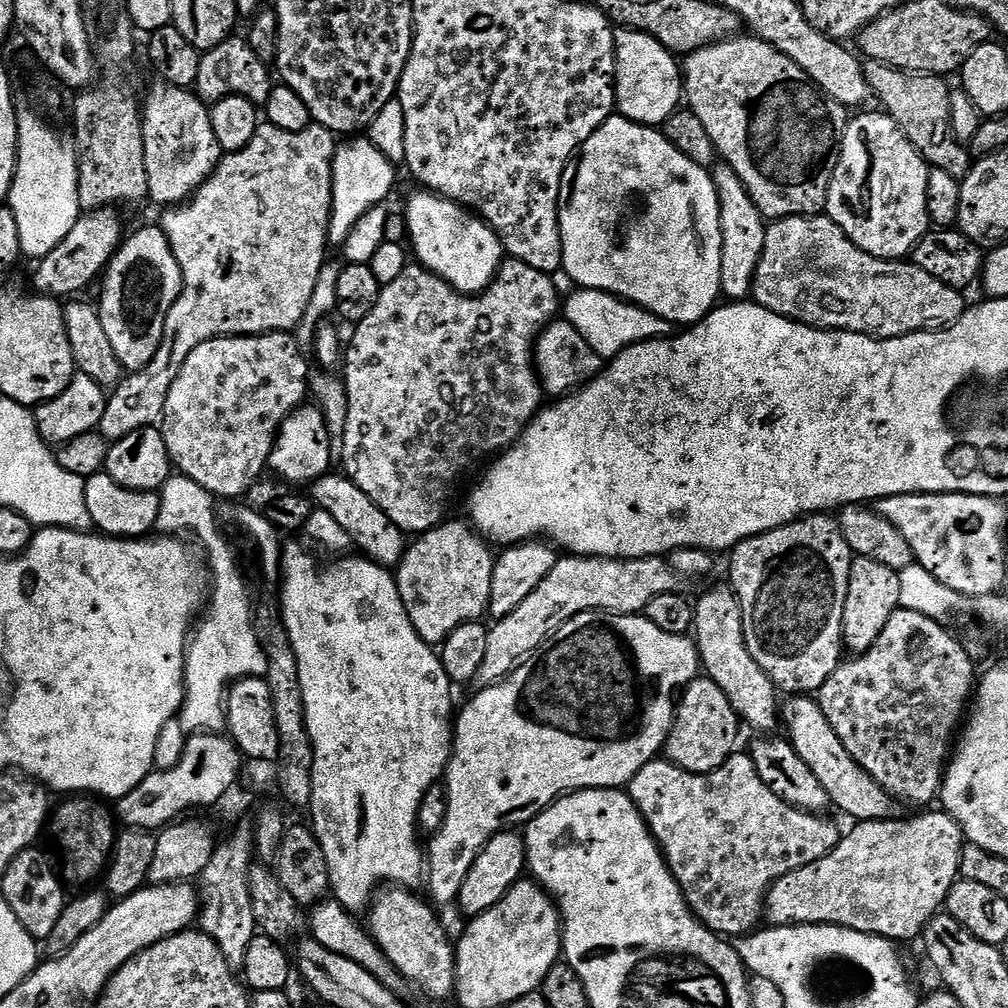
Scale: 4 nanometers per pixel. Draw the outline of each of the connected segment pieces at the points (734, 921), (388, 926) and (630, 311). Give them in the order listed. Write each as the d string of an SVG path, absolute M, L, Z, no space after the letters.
M740 755L729 756L721 768L701 776L682 770L666 758L657 758L642 766L626 785L629 798L656 839L688 907L710 931L725 938L744 938L755 933L762 920L758 906L763 905L768 887L778 878L802 866L810 866L810 862L834 850L842 835L841 829L824 820L828 818L823 815L799 812L794 806L782 802L782 798L758 778L751 755Z
M403 886L381 887L373 895L366 924L372 937L376 939L377 946L383 950L389 962L404 975L404 979L413 989L421 988L432 1000L444 1000L447 996L449 999L456 991L456 950L453 941L448 941L448 932L444 929L443 922L436 917L437 909L427 899L419 900L416 894Z
M593 288L575 289L563 303L562 316L582 334L582 338L586 338L587 345L605 360L611 360L630 345L663 339L674 332L674 326L668 320L608 292L596 291Z

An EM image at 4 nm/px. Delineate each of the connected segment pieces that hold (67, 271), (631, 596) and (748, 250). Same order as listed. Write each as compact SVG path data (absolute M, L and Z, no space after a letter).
M112 206L85 211L74 230L70 230L59 246L37 263L40 265L36 268L35 291L53 298L76 298L95 280L97 283L126 236L116 212L119 211Z
M565 555L563 558L557 559L554 570L550 570L550 574L546 574L544 581L534 590L534 594L530 594L530 598L526 598L526 602L522 602L522 606L518 606L518 610L510 610L510 614L499 617L495 621L496 625L492 624L488 628L486 658L483 659L482 666L476 674L475 683L480 686L500 683L504 677L515 670L517 664L527 660L529 656L539 653L541 646L567 620L578 614L601 611L619 612L622 616L635 616L643 613L644 608L650 606L650 601L658 598L658 594L680 592L682 588L680 584L682 584L681 576L672 569L672 565L667 559L659 556L615 560L601 556Z
M723 162L717 163L710 172L718 202L720 203L720 233L722 234L722 270L720 271L720 290L729 301L744 302L752 295L754 274L762 258L762 250L768 233L766 221L758 206L750 198L742 178Z

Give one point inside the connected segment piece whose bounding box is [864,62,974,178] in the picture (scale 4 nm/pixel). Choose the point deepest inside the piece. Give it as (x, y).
(919, 104)

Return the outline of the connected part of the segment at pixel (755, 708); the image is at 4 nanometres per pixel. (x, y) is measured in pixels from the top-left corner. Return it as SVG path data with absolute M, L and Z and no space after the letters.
M731 587L712 588L704 592L694 604L696 622L694 639L696 649L700 652L702 672L707 679L714 681L730 698L737 716L745 725L748 724L756 734L772 734L778 720L778 689L773 684L766 670L754 662L750 650L746 646L746 634L742 626L742 606L738 602Z

